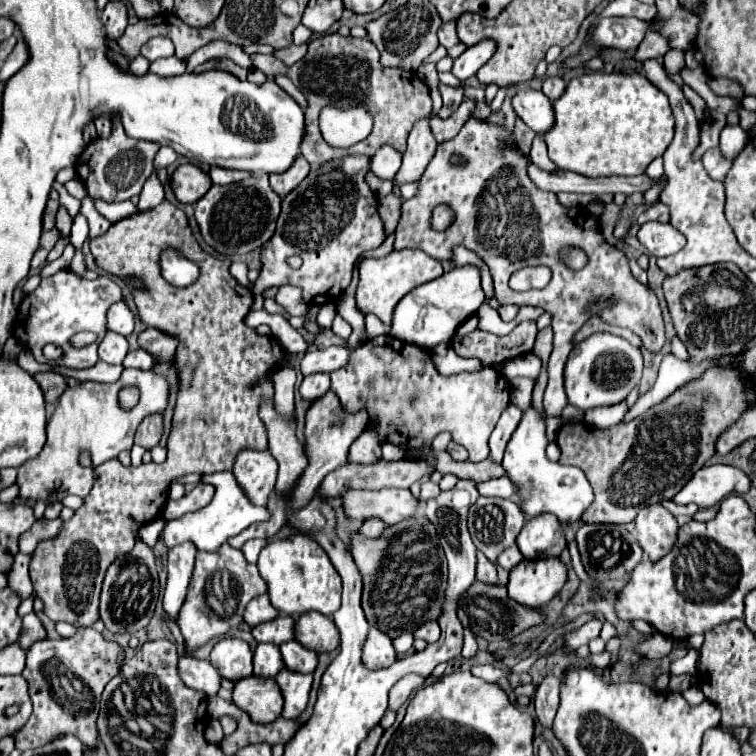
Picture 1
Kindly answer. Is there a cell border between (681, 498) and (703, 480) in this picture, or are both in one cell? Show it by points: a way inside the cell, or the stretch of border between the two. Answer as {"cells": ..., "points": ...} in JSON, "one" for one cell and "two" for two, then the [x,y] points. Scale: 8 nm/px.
{"cells":"one","points":[[692,487]]}

